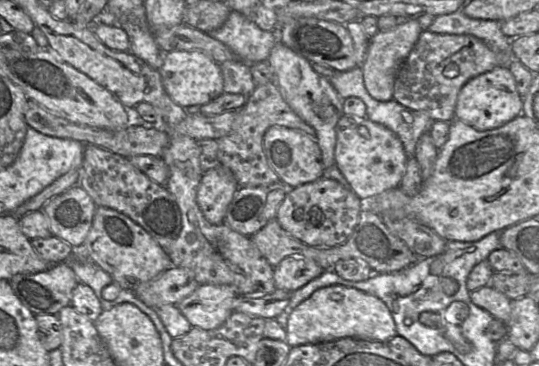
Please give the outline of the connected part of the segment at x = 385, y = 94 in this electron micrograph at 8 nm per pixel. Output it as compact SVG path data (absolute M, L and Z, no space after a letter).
M409 18L390 31L378 31L369 39L366 57L362 64L362 74L365 88L373 99L379 102L393 99L394 83L399 67L413 49L421 33L422 29L417 18Z

